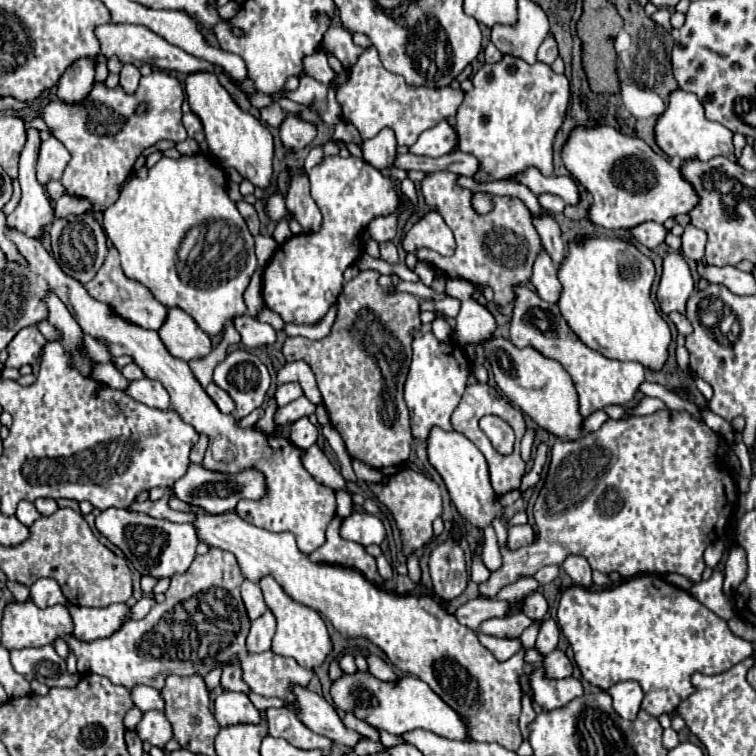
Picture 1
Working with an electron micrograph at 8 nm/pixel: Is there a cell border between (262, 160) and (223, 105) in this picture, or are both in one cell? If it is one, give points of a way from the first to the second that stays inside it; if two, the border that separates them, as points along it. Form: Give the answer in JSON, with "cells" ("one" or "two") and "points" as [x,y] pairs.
{"cells":"one","points":[[251,145]]}

